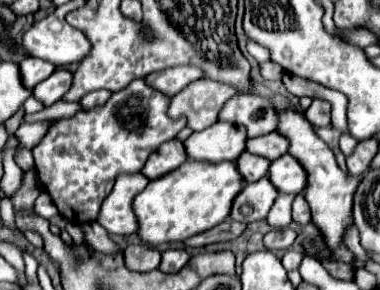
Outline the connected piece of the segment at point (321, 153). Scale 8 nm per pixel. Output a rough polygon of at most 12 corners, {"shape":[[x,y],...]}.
{"shape":[[298,112],[278,114],[276,132],[308,172],[304,196],[334,258],[352,264],[342,236],[358,176]]}

